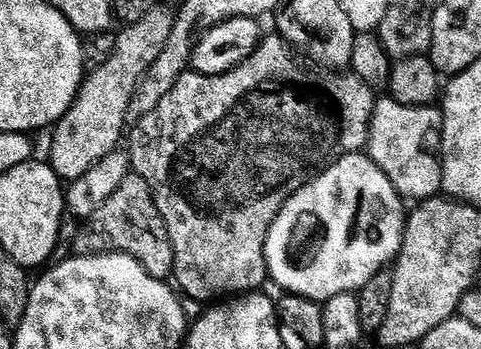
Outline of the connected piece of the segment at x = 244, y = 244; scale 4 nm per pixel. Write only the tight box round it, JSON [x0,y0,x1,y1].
[132,71,376,303]

